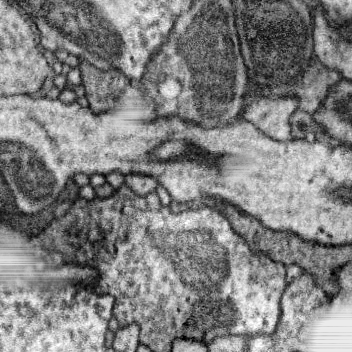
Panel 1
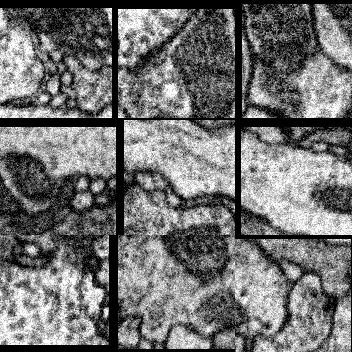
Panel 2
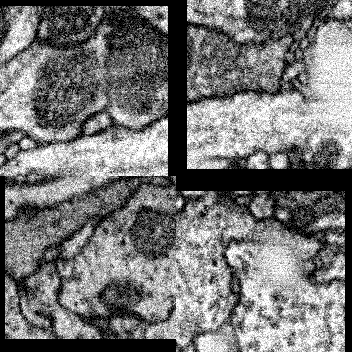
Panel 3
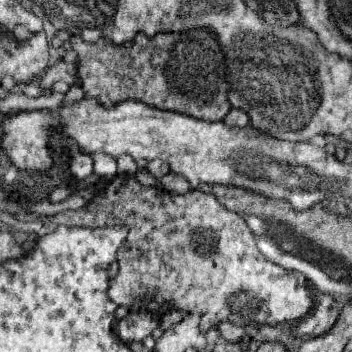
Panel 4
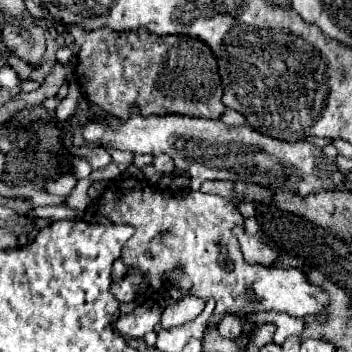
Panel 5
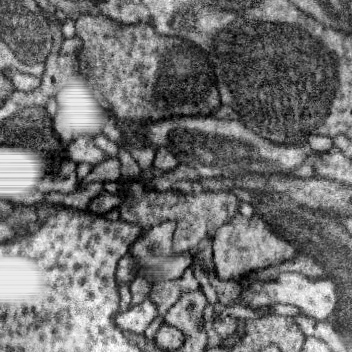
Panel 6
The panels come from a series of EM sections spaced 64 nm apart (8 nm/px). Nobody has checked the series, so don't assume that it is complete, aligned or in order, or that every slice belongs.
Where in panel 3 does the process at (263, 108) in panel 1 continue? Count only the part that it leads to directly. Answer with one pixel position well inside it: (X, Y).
(100, 121)

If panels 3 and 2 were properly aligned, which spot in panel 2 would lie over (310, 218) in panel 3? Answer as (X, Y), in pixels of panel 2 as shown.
(32, 213)

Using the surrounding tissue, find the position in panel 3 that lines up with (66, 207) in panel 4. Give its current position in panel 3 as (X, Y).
(278, 221)

